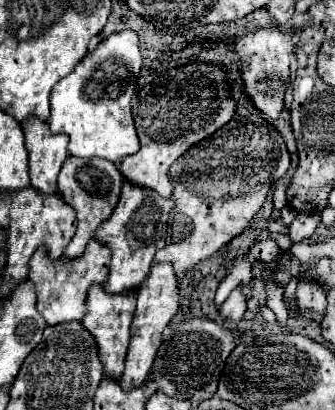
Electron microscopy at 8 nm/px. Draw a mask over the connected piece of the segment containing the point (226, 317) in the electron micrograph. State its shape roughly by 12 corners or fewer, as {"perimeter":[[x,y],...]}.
{"perimeter":[[239,287],[231,291],[221,305],[223,321],[239,323],[245,315]]}

